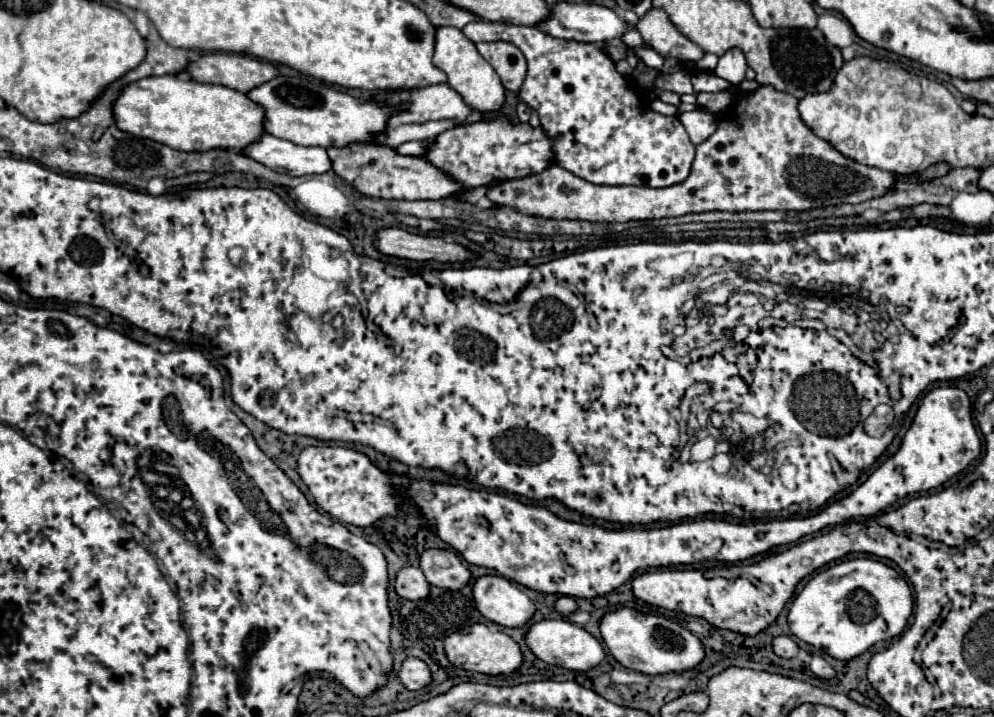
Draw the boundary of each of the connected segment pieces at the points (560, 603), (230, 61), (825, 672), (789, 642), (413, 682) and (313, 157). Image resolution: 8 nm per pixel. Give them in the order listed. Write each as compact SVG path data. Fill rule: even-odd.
M561 597L561 599L557 599L555 609L557 609L559 613L563 613L563 615L571 615L571 613L577 609L577 603L575 603L573 597Z
M233 53L203 55L199 61L189 63L187 71L199 83L225 85L241 93L249 93L251 89L269 83L279 75L273 63Z
M814 655L812 657L809 669L814 675L821 677L821 679L831 679L835 675L835 669L820 655Z
M785 635L775 637L771 645L773 645L773 653L779 655L779 657L783 657L783 659L791 659L791 657L795 657L799 653L797 643L791 637L785 637Z
M407 657L403 663L401 663L401 669L397 673L399 681L411 689L411 691L419 691L423 689L427 683L431 683L431 673L429 673L429 667L425 667L425 663L417 657Z
M263 135L257 143L245 147L243 153L285 175L301 177L329 173L333 169L333 163L323 147L301 147L273 135Z

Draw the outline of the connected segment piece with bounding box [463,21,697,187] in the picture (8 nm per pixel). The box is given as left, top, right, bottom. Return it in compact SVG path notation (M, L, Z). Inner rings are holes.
M473 21L463 27L463 33L473 43L479 41L507 41L517 45L527 59L527 77L519 91L523 103L539 115L545 135L551 139L557 165L575 173L577 177L595 185L645 185L645 187L671 187L683 183L695 159L695 145L691 143L683 123L677 115L667 117L649 109L631 83L617 73L615 63L595 45L555 39L535 27Z

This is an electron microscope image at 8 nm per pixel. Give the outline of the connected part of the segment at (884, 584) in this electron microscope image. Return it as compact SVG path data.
M861 557L821 569L793 599L787 623L797 639L847 661L865 653L877 641L903 633L911 611L913 597L907 581L885 563Z

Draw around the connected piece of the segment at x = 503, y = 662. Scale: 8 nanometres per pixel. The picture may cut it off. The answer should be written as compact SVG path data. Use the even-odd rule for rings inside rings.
M475 623L473 627L465 629L465 631L455 631L451 633L445 643L443 643L445 655L447 659L455 665L461 667L465 671L477 671L477 673L485 673L485 675L503 675L503 673L511 673L515 671L521 661L523 655L519 651L519 645L505 633L497 631L493 633L485 623Z

